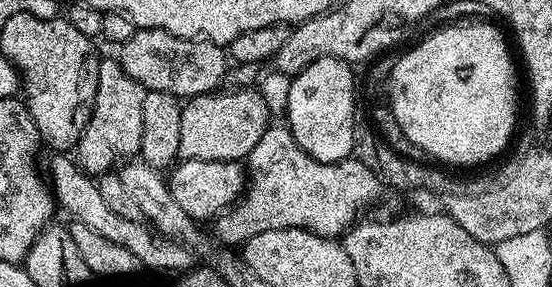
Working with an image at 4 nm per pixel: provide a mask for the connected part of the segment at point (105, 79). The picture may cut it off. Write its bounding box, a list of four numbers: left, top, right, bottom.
[75,58,146,174]

